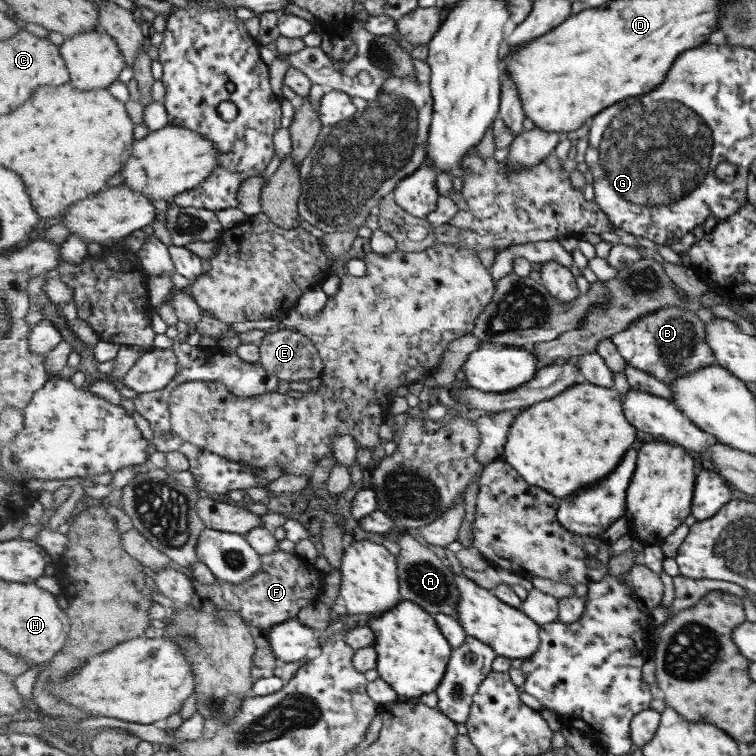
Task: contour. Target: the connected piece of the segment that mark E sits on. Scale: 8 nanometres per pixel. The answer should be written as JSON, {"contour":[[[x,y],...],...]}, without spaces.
{"contour":[[[284,328],[267,333],[260,344],[260,364],[278,379],[292,381],[306,381],[322,375],[324,360],[316,344],[301,331]]]}

